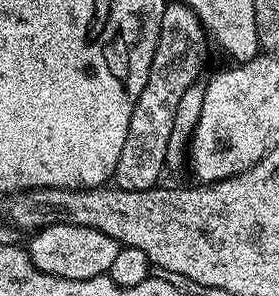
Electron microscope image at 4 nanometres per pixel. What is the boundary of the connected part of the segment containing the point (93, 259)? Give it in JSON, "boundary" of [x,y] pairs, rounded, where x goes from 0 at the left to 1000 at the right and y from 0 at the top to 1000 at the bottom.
{"boundary":[[[186,757],[140,770],[93,845],[118,895],[165,926],[229,943],[323,943],[376,932],[427,858],[434,824],[344,770],[272,757]]]}

